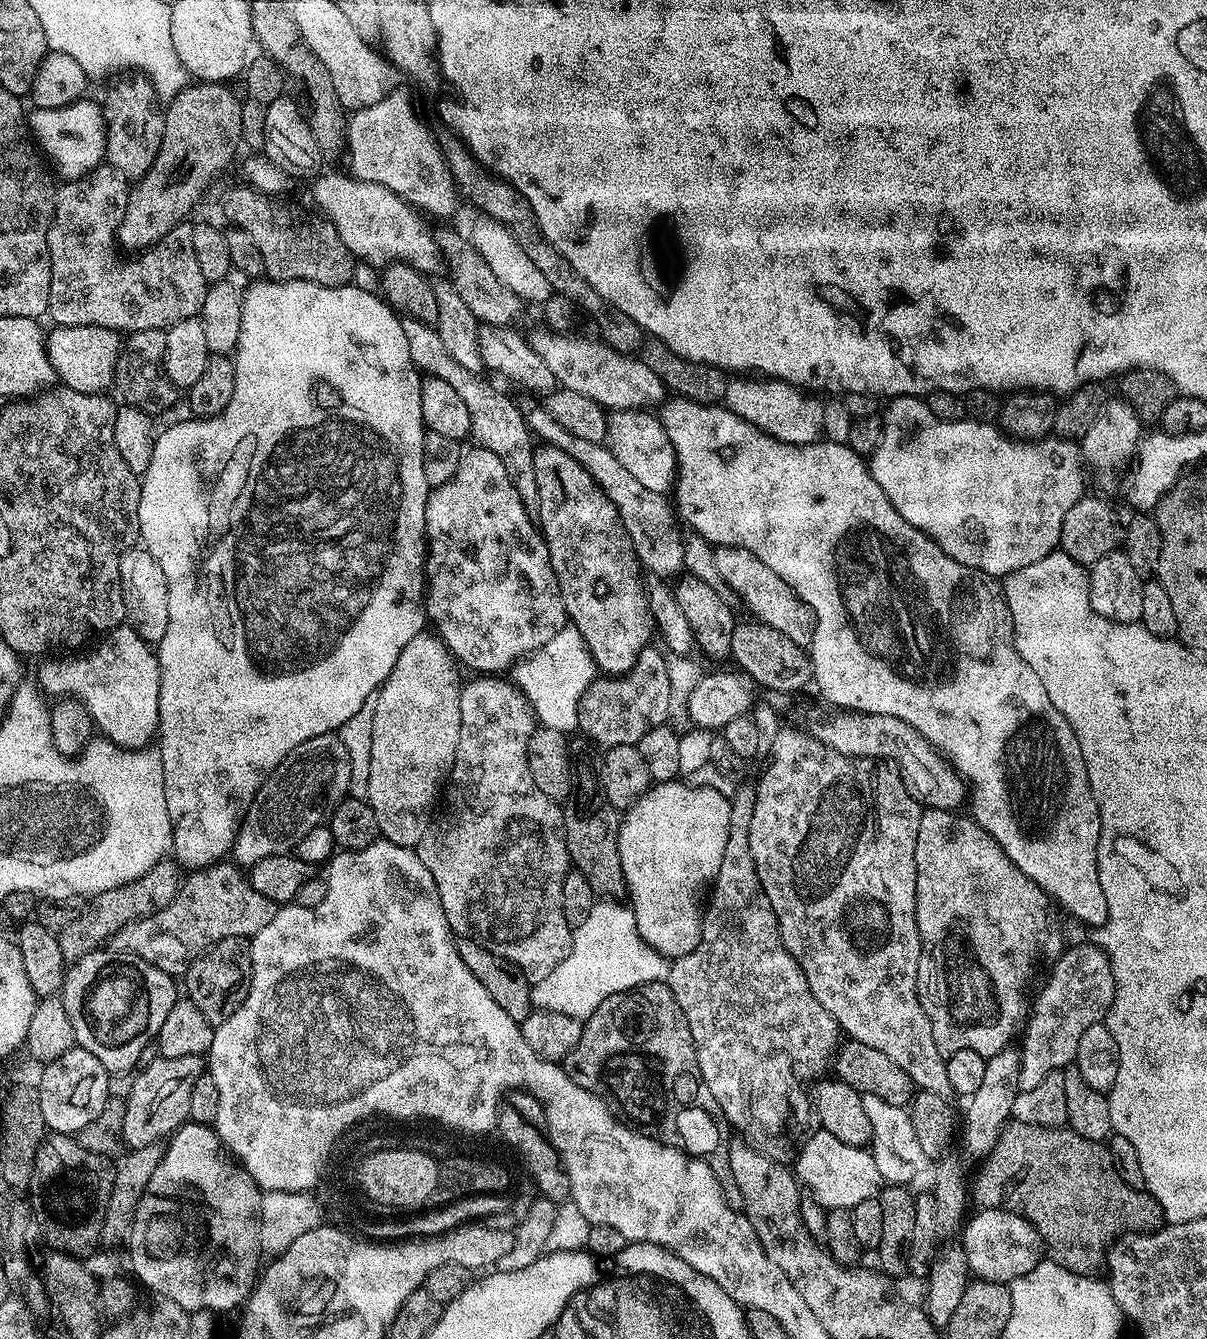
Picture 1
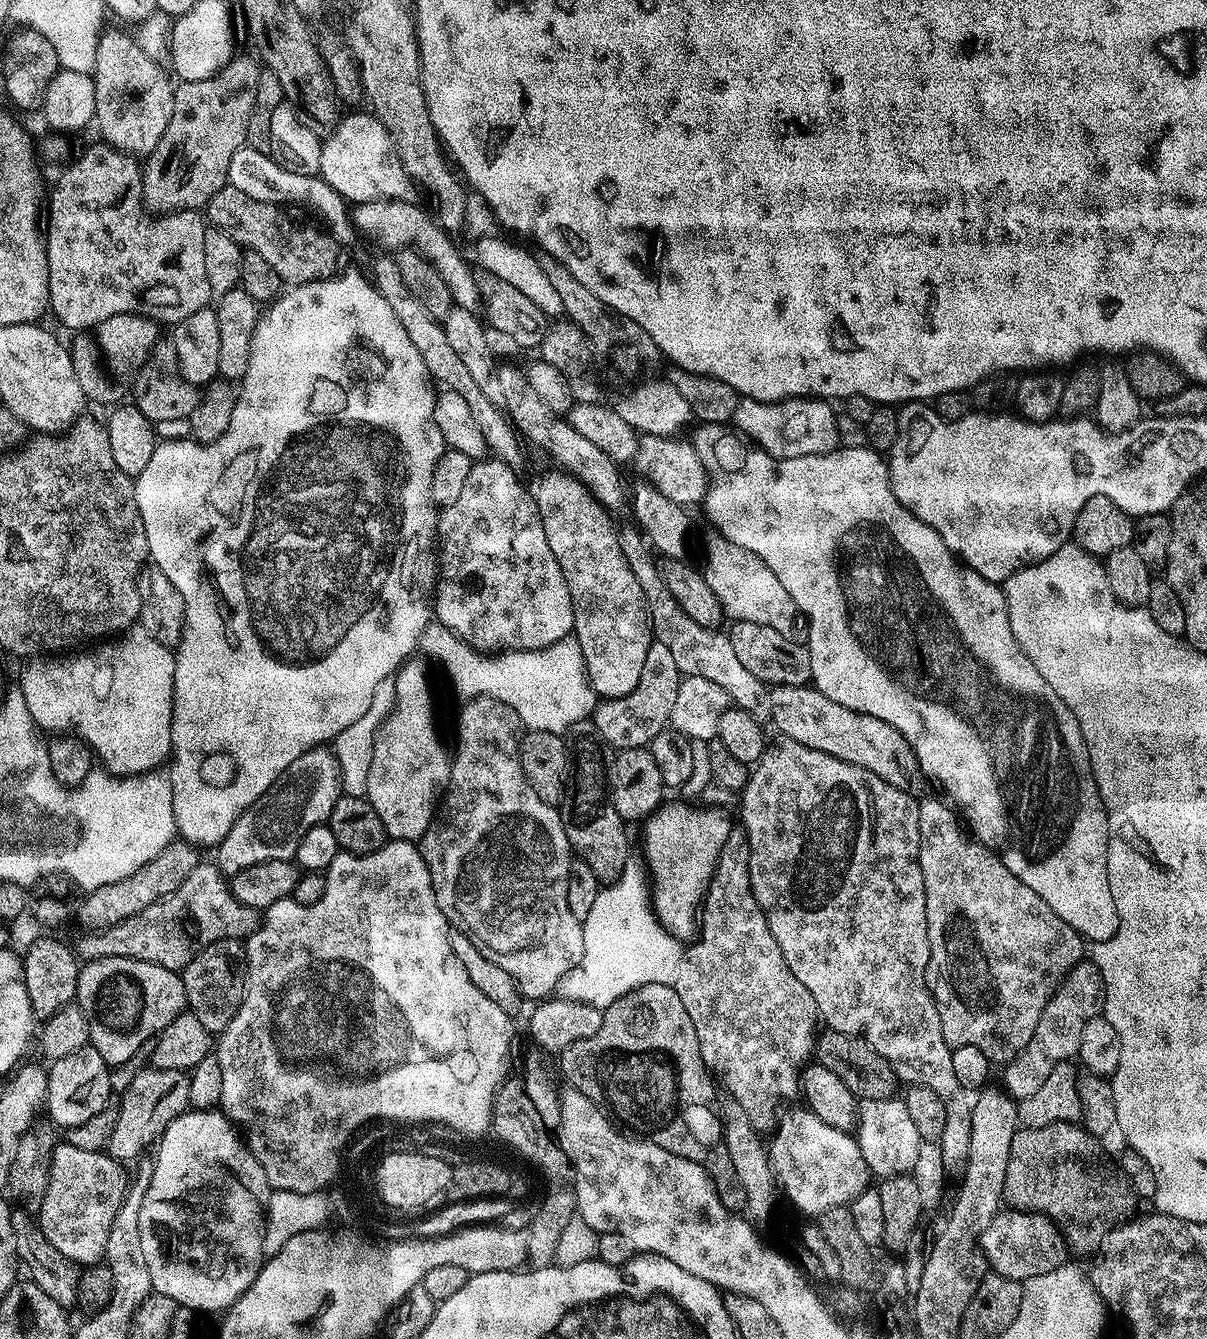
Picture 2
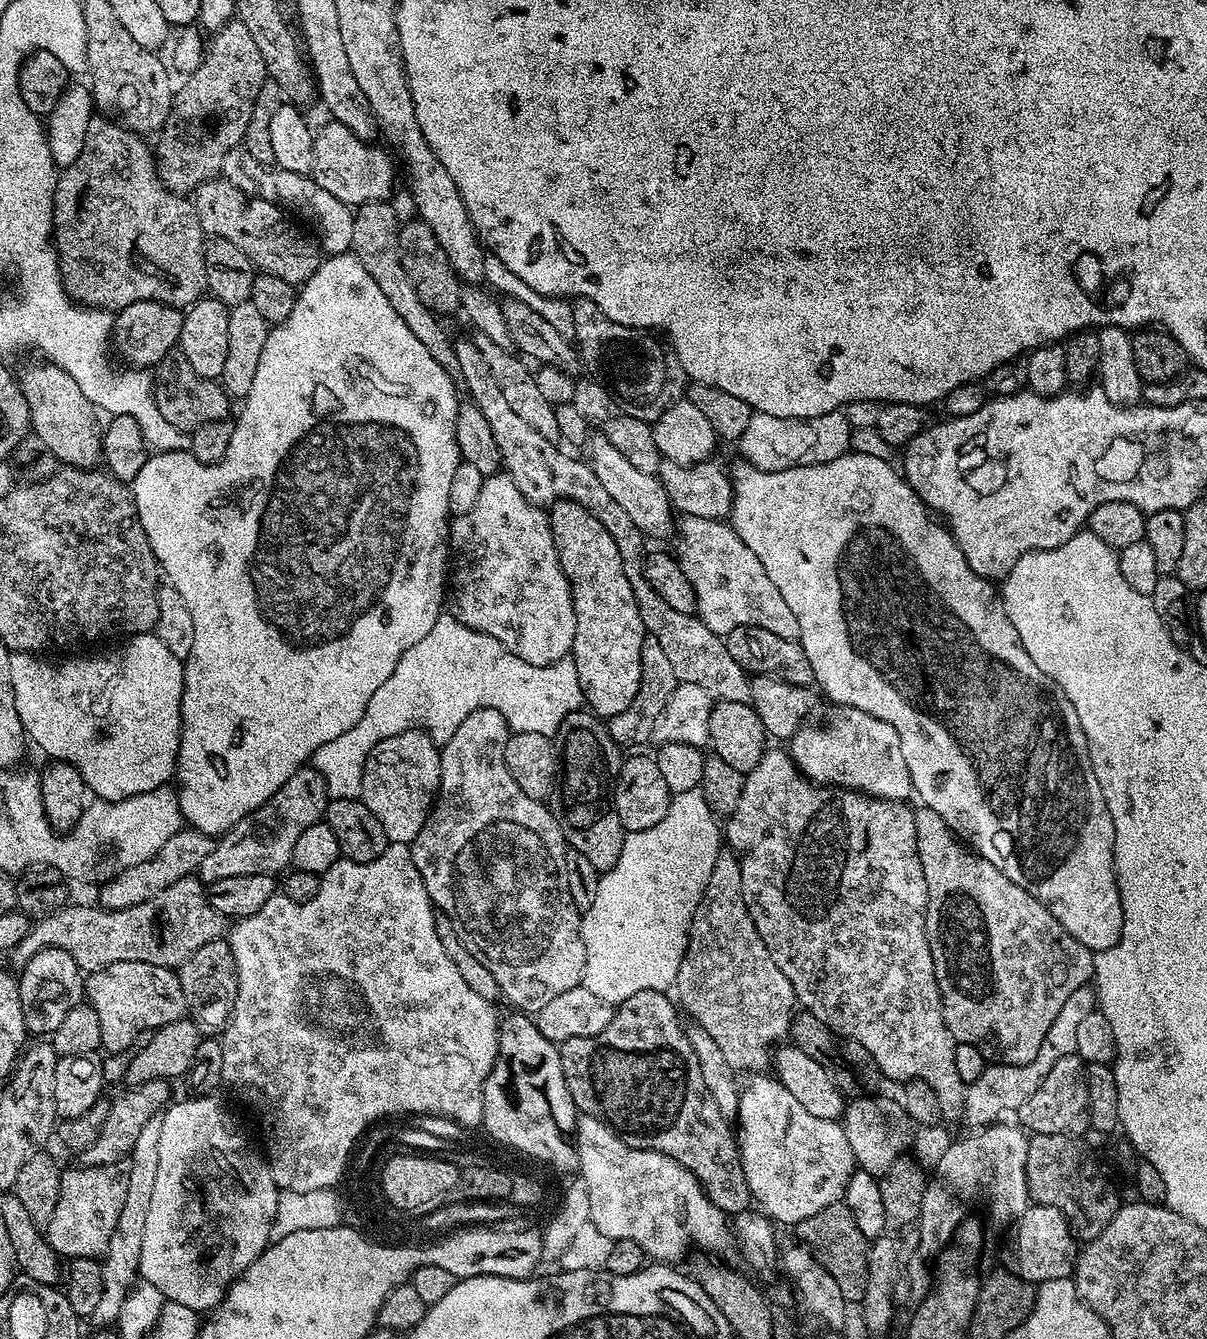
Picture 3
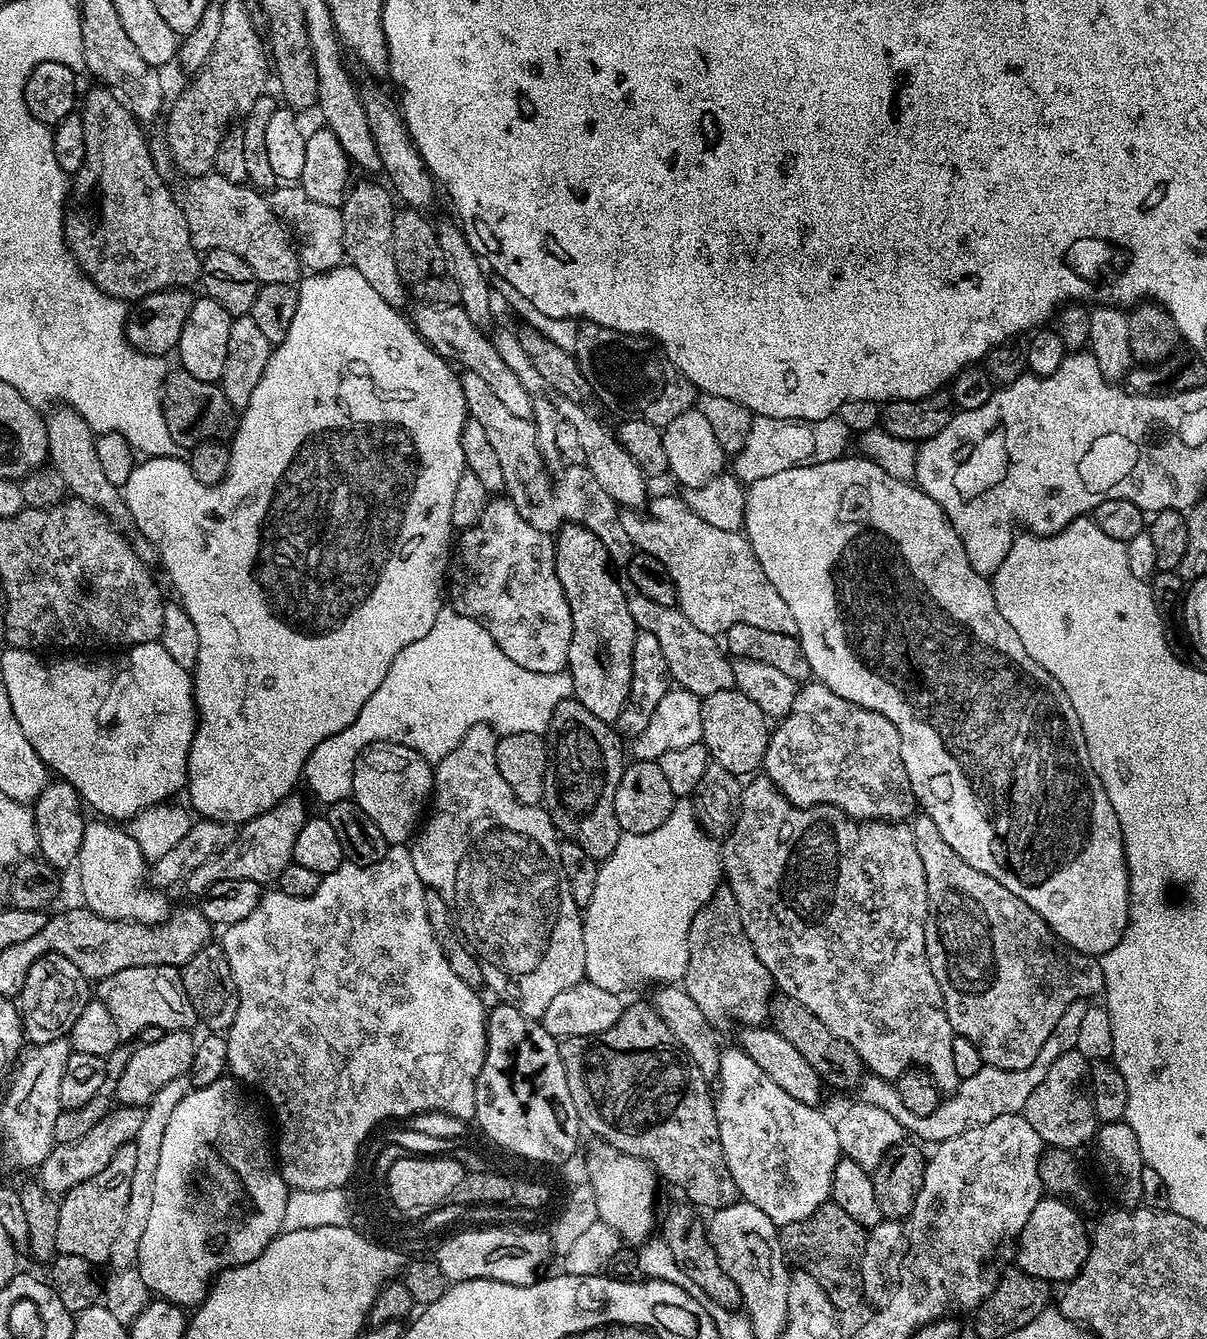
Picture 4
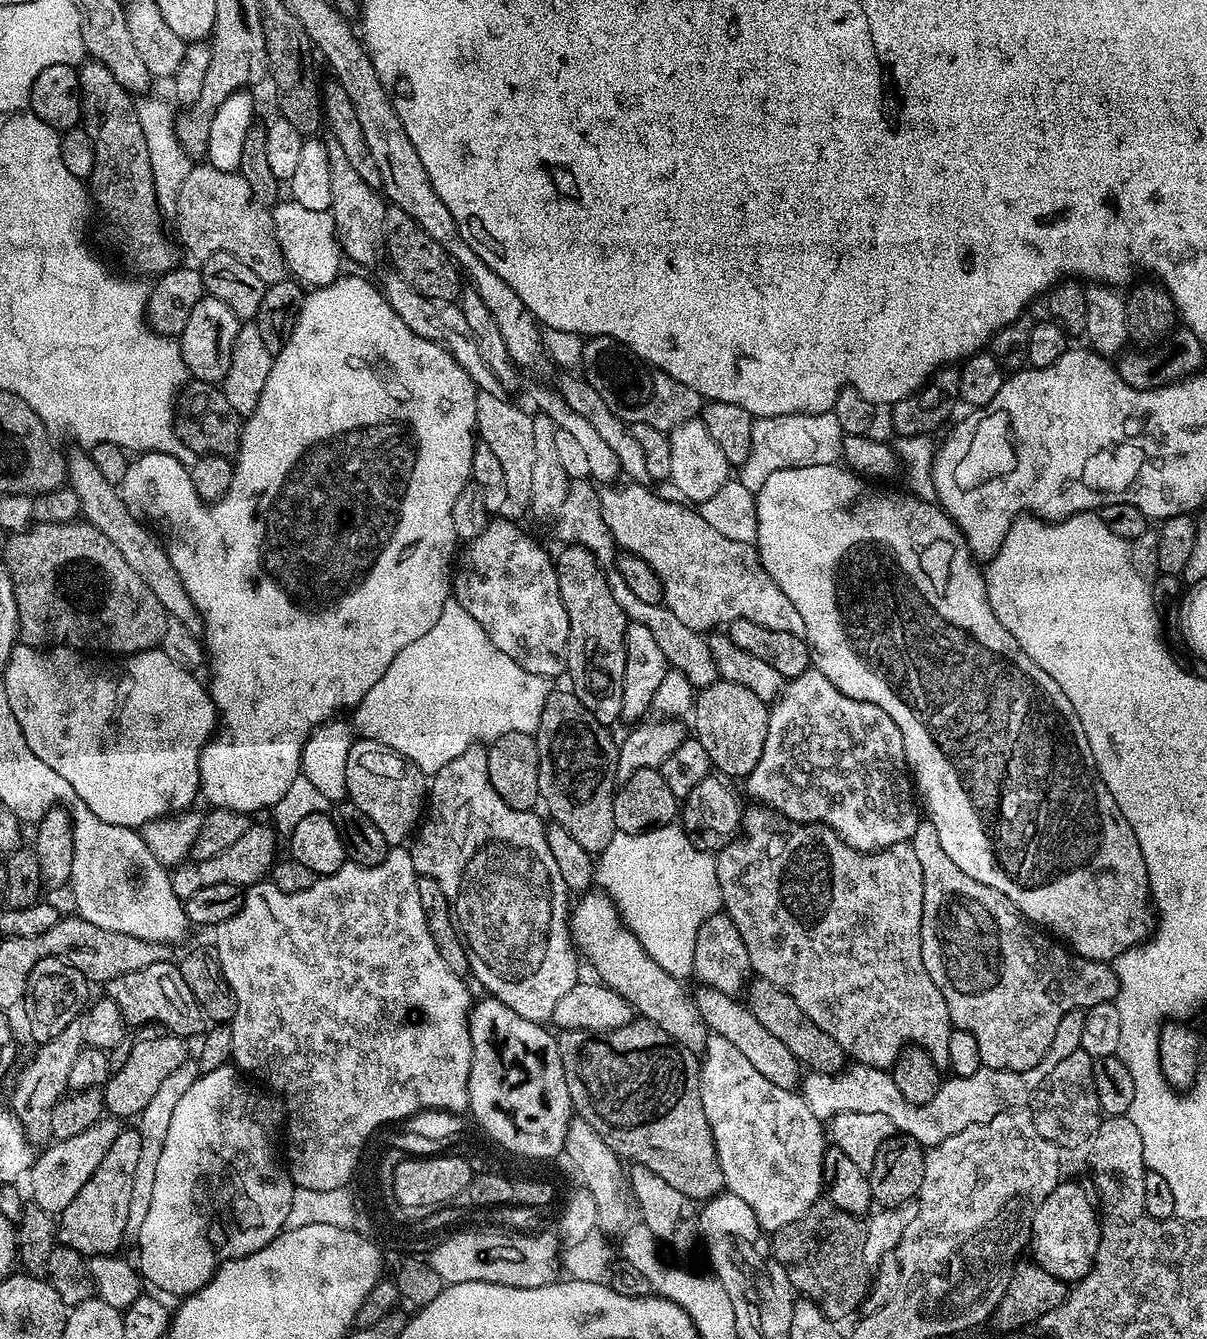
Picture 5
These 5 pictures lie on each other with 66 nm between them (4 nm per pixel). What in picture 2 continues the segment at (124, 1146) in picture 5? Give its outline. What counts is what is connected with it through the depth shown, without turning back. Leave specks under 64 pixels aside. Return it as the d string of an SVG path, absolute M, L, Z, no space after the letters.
M66 1142L53 1147L51 1158L48 1177L52 1183L38 1205L42 1234L46 1234L46 1242L50 1242L54 1250L78 1266L101 1263L114 1214L118 1214L118 1206L122 1206L128 1192L129 1169L127 1172L121 1161L103 1151L78 1150L78 1146L70 1146Z

